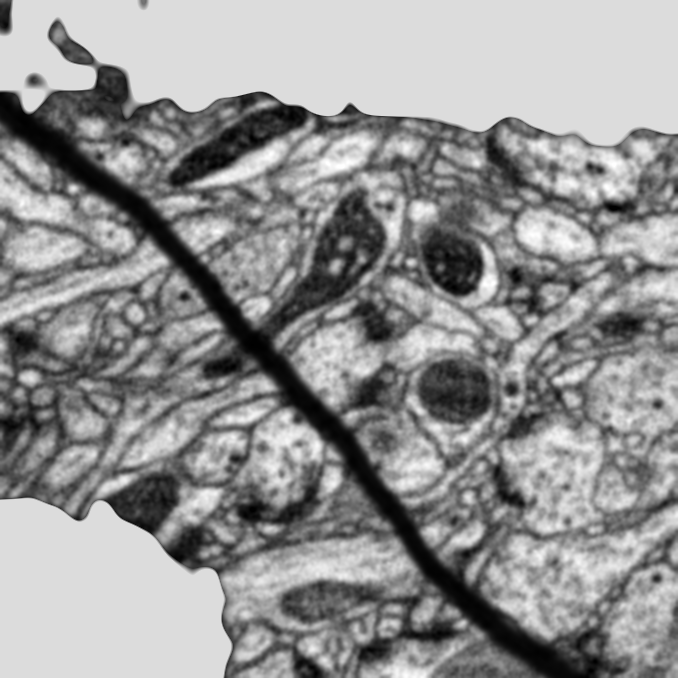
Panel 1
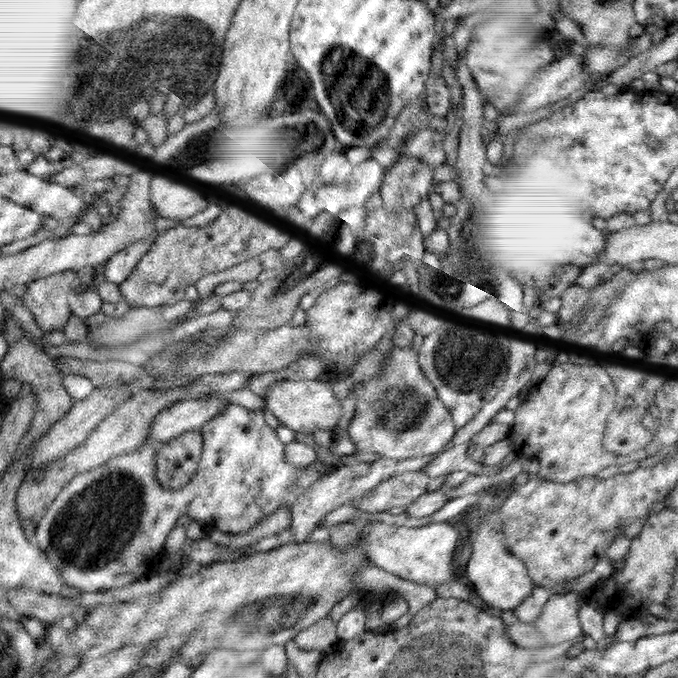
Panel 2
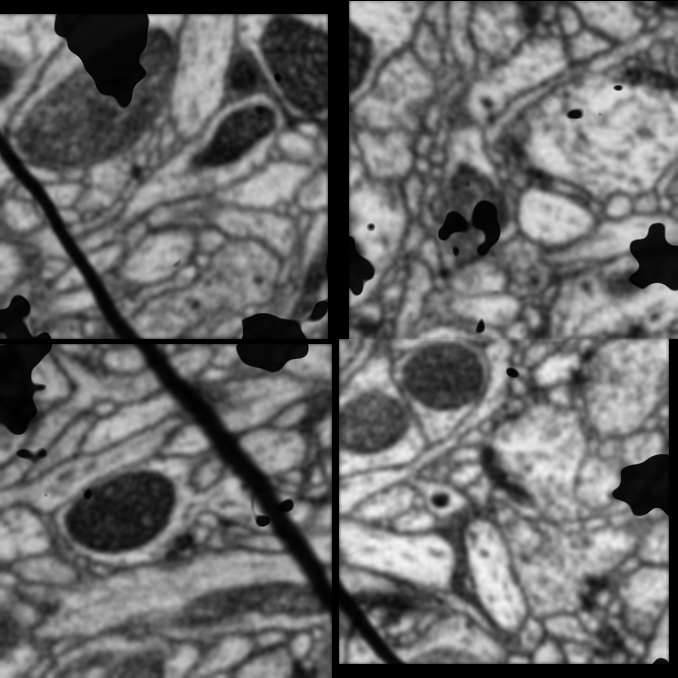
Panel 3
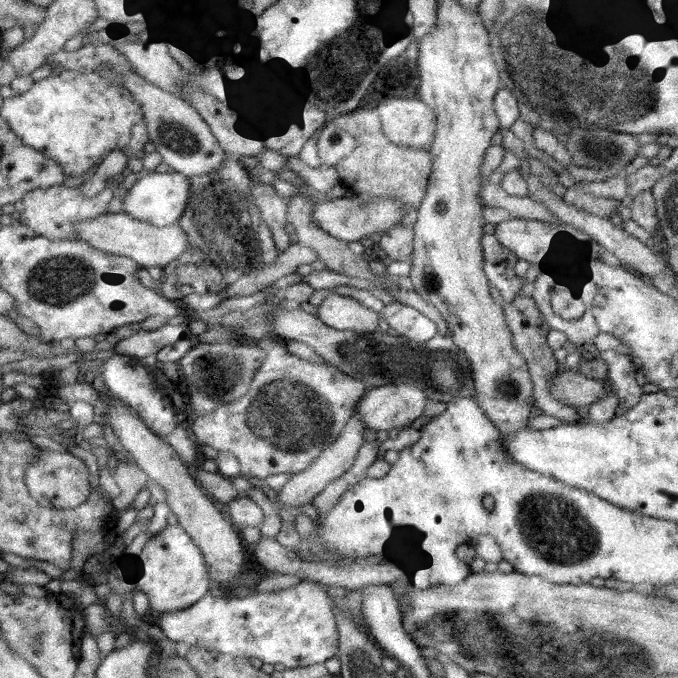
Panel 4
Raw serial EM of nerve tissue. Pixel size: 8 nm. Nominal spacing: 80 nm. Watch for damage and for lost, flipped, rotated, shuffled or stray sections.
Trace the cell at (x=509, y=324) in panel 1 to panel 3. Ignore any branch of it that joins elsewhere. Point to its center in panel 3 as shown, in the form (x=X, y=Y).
(x=505, y=310)

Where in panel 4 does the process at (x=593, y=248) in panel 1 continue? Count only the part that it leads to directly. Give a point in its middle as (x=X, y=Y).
(x=158, y=199)

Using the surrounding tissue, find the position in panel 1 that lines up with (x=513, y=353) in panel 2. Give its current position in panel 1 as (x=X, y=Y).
(x=501, y=391)

